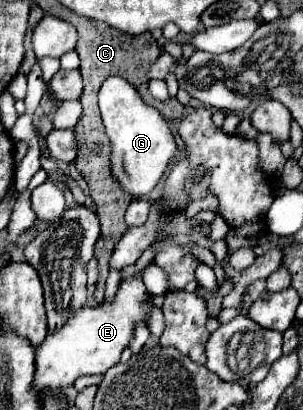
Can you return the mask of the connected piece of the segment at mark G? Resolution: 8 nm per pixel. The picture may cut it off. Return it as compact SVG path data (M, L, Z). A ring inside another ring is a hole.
M110 76L104 80L98 92L98 104L106 126L106 134L110 136L112 142L110 162L112 162L114 178L122 184L126 192L130 192L136 198L150 194L164 176L172 158L176 158L178 154L168 122L156 108L148 106L140 98L138 90L128 80L120 76L114 78Z

